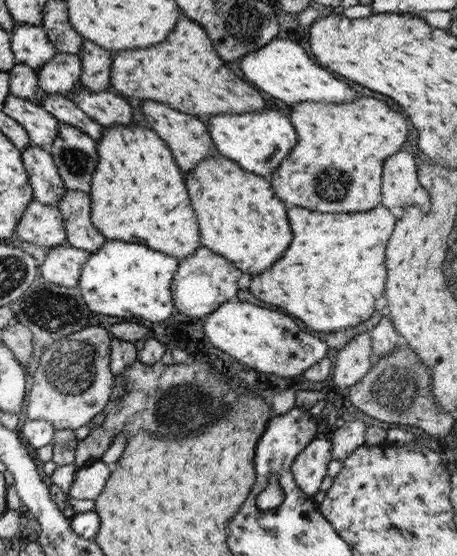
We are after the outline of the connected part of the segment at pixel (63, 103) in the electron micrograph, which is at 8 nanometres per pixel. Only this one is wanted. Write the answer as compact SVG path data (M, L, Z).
M45 94L45 99L38 103L47 113L56 117L59 123L80 129L90 139L97 142L101 138L103 126L85 115L71 100L69 95Z

